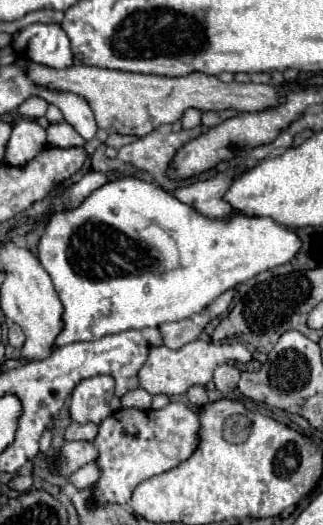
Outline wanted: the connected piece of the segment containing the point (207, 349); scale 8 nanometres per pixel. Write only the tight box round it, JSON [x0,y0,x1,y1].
[138,341,252,395]

